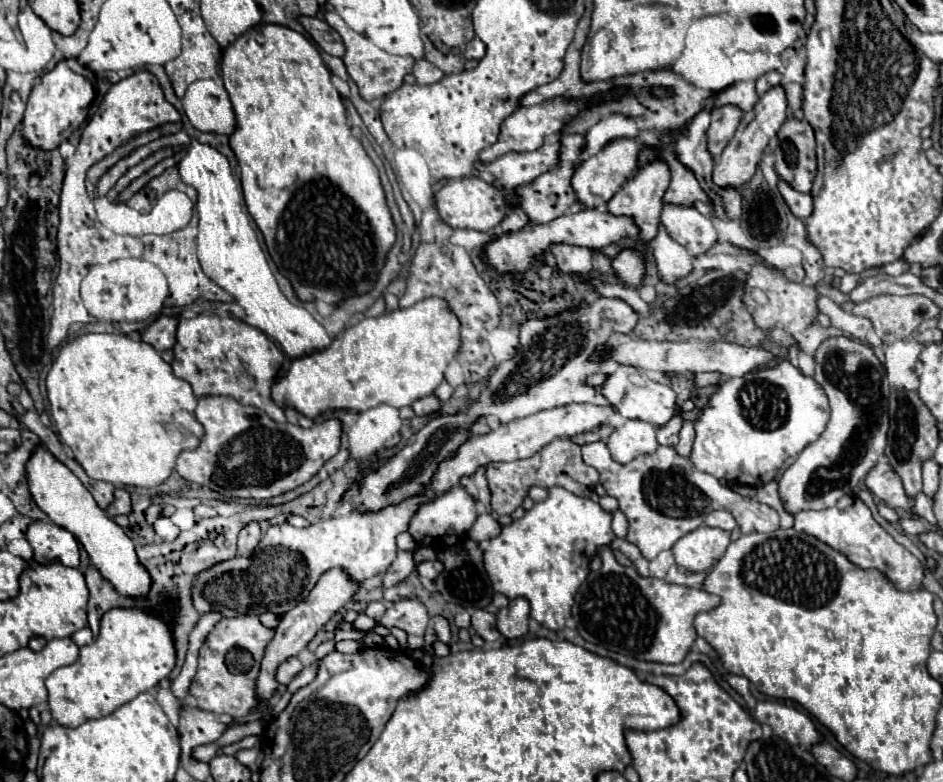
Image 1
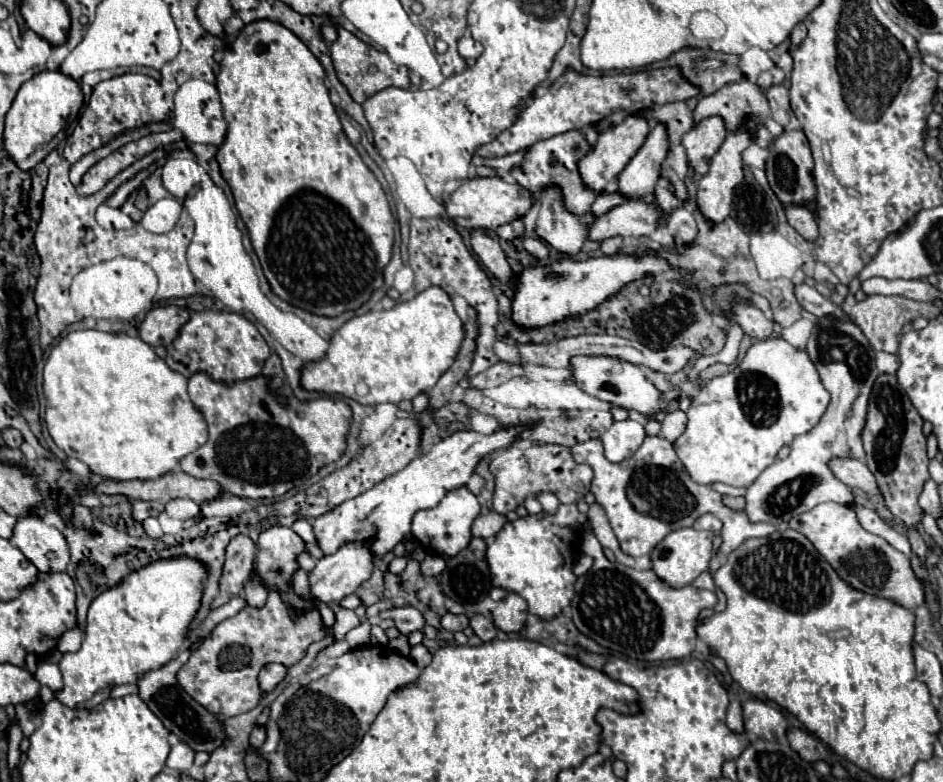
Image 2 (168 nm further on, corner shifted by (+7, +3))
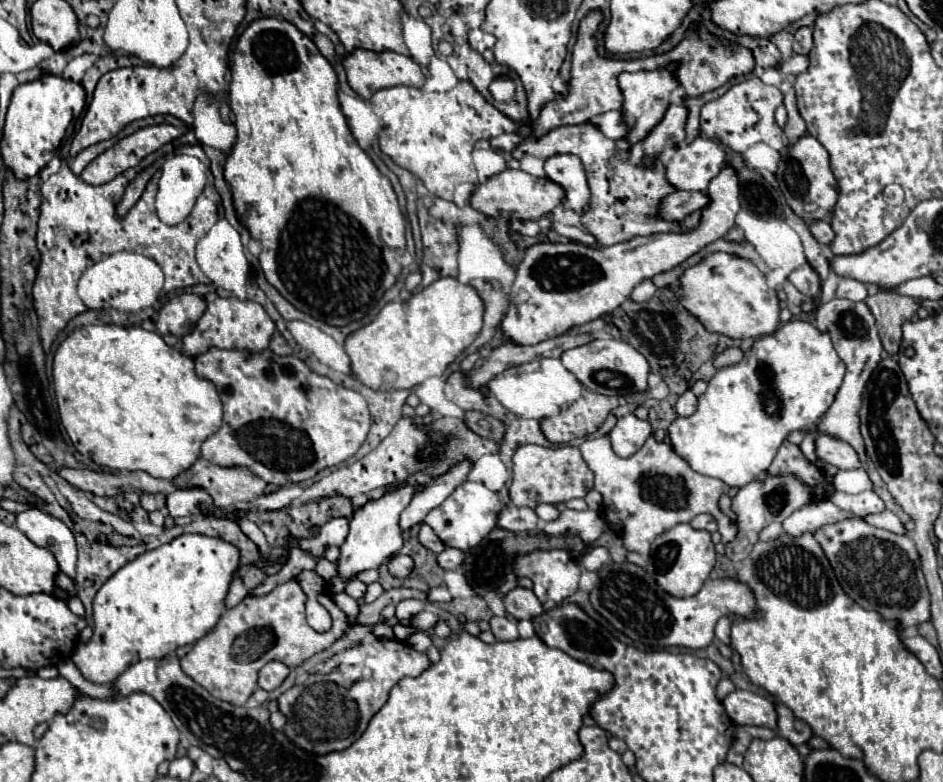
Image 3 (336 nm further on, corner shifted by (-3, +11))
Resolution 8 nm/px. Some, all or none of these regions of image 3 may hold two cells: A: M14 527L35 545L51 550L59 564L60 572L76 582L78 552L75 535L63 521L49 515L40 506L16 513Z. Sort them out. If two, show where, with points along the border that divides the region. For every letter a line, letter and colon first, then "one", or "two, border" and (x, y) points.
A: one

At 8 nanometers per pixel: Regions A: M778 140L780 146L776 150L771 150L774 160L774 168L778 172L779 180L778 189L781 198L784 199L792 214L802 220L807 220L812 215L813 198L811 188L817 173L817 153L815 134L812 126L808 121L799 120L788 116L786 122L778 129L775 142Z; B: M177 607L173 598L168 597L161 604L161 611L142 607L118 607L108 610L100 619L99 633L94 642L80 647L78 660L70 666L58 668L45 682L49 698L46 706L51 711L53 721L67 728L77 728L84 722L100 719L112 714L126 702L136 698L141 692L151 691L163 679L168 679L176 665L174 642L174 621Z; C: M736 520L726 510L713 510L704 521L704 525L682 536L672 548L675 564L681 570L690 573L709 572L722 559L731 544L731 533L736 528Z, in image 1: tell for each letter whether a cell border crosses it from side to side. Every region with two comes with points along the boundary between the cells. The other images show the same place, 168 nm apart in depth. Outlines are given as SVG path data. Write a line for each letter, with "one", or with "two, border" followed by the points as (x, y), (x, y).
A: two, border (781, 179), (797, 191), (810, 193)
B: one
C: two, border (704, 525), (719, 527), (730, 533)

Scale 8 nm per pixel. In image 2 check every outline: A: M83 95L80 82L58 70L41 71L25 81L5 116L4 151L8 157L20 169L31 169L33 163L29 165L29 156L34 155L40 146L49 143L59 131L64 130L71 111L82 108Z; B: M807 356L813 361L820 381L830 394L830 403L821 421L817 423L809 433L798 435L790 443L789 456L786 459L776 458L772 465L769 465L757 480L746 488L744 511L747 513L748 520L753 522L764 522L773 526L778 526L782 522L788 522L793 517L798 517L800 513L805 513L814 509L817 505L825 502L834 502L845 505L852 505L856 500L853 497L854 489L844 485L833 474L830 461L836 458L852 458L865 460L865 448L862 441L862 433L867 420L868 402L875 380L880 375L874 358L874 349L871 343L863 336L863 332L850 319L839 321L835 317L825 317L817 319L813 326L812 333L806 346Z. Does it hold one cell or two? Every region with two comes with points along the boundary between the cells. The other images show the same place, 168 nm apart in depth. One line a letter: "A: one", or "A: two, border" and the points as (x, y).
A: one
B: one

